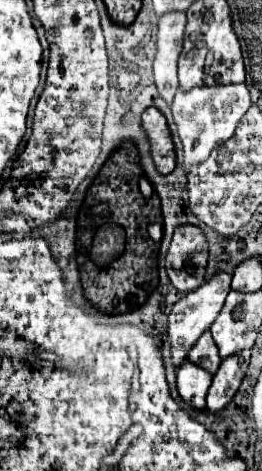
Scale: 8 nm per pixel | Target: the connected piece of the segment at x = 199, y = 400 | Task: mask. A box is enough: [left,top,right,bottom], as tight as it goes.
[176,360,212,410]

